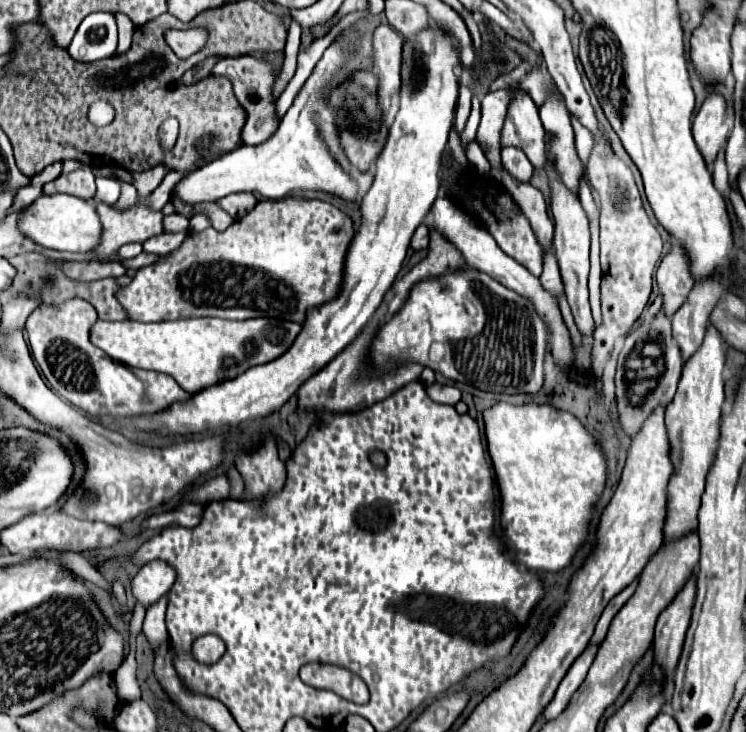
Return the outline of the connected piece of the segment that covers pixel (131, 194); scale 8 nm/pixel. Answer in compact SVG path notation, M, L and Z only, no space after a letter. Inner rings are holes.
M124 183L122 195L120 195L120 199L118 199L118 203L114 207L130 207L134 201L136 201L136 189L130 183Z

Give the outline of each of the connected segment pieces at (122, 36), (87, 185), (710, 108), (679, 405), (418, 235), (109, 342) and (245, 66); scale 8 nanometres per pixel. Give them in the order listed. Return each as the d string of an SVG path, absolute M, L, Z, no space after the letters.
M118 13L116 19L118 19L118 53L124 53L132 43L132 35L136 27L134 23L130 23L130 19L124 13Z
M82 165L80 169L76 169L72 173L62 173L58 179L44 185L44 193L46 195L68 193L68 195L76 195L82 199L92 199L92 195L96 193L94 171L92 171L92 167Z
M712 91L706 95L700 111L694 117L692 123L692 135L702 151L706 163L714 163L720 145L726 141L726 135L730 127L724 125L726 119L726 99L724 95Z
M708 325L702 347L684 363L678 391L672 403L666 407L666 427L672 441L672 463L674 475L668 485L668 517L664 523L664 537L676 539L686 531L696 529L696 515L700 509L700 497L704 493L706 473L712 465L718 441L720 409L724 403L724 363L726 347L720 331Z
M421 224L418 226L418 229L414 231L414 235L412 235L410 247L415 251L425 250L428 248L429 241L429 230L426 225Z
M178 319L160 323L140 321L98 321L92 327L90 339L112 359L158 373L168 373L188 393L198 393L220 381L234 379L248 367L270 363L284 355L298 337L302 325L282 319Z
M236 57L236 59L222 59L214 65L212 73L214 75L226 75L232 81L234 87L234 95L240 101L240 105L246 109L248 113L248 121L242 129L242 141L244 145L256 145L256 143L264 143L264 139L272 137L276 133L276 127L280 123L280 117L276 115L276 97L274 97L274 85L280 77L282 65L276 67L272 61L266 59L256 59L256 57Z

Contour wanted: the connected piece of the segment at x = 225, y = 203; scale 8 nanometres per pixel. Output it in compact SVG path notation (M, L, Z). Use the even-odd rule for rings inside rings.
M232 193L232 195L216 201L216 205L220 209L224 209L232 219L240 219L247 215L257 202L252 193Z

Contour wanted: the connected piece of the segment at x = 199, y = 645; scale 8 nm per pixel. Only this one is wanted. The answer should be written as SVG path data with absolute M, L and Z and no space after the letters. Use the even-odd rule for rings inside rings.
M204 635L204 637L198 637L192 645L192 657L202 663L202 665L212 665L216 663L222 655L224 655L226 647L224 647L224 641L216 635Z

